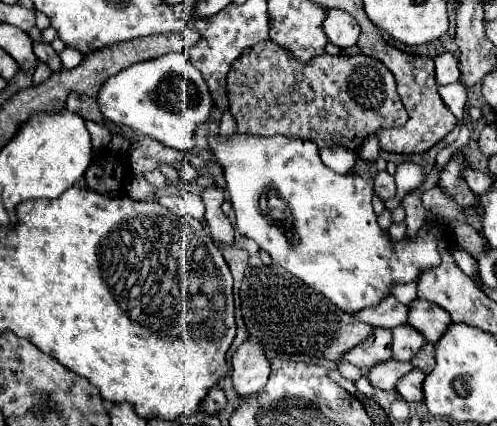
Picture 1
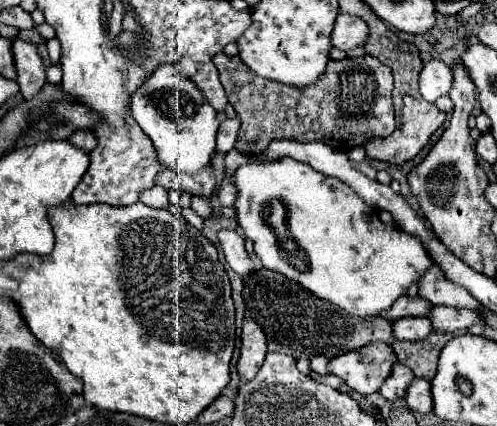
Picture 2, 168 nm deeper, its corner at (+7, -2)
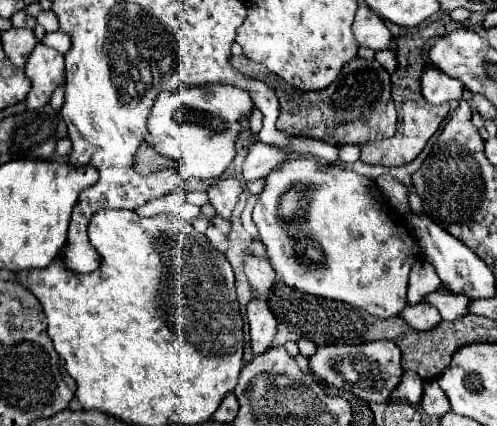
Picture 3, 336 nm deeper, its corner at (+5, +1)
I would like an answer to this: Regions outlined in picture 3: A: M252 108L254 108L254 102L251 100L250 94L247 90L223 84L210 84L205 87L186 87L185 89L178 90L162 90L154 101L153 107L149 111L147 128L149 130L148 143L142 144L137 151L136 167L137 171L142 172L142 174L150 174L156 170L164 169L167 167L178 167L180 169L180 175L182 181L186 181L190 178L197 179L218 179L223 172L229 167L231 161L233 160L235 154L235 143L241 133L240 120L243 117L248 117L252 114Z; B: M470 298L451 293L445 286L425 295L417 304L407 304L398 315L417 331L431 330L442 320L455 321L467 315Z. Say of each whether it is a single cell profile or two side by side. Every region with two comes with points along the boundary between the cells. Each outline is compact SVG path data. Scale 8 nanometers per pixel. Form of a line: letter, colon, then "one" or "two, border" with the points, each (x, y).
A: two, border (149, 142), (150, 146), (157, 153), (173, 159), (179, 167)
B: two, border (423, 301), (428, 302), (442, 319)

